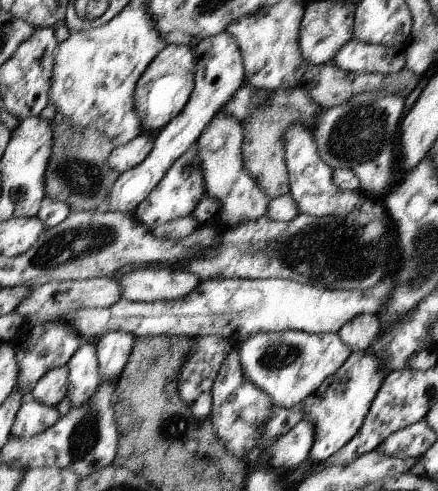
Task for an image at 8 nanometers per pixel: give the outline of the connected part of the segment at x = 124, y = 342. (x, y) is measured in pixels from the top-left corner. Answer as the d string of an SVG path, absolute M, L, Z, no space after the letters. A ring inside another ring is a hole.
M108 332L96 342L99 373L103 380L118 382L128 362L135 336L130 332Z

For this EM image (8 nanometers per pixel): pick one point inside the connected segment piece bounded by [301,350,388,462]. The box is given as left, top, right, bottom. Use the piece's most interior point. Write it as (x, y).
(337, 410)

